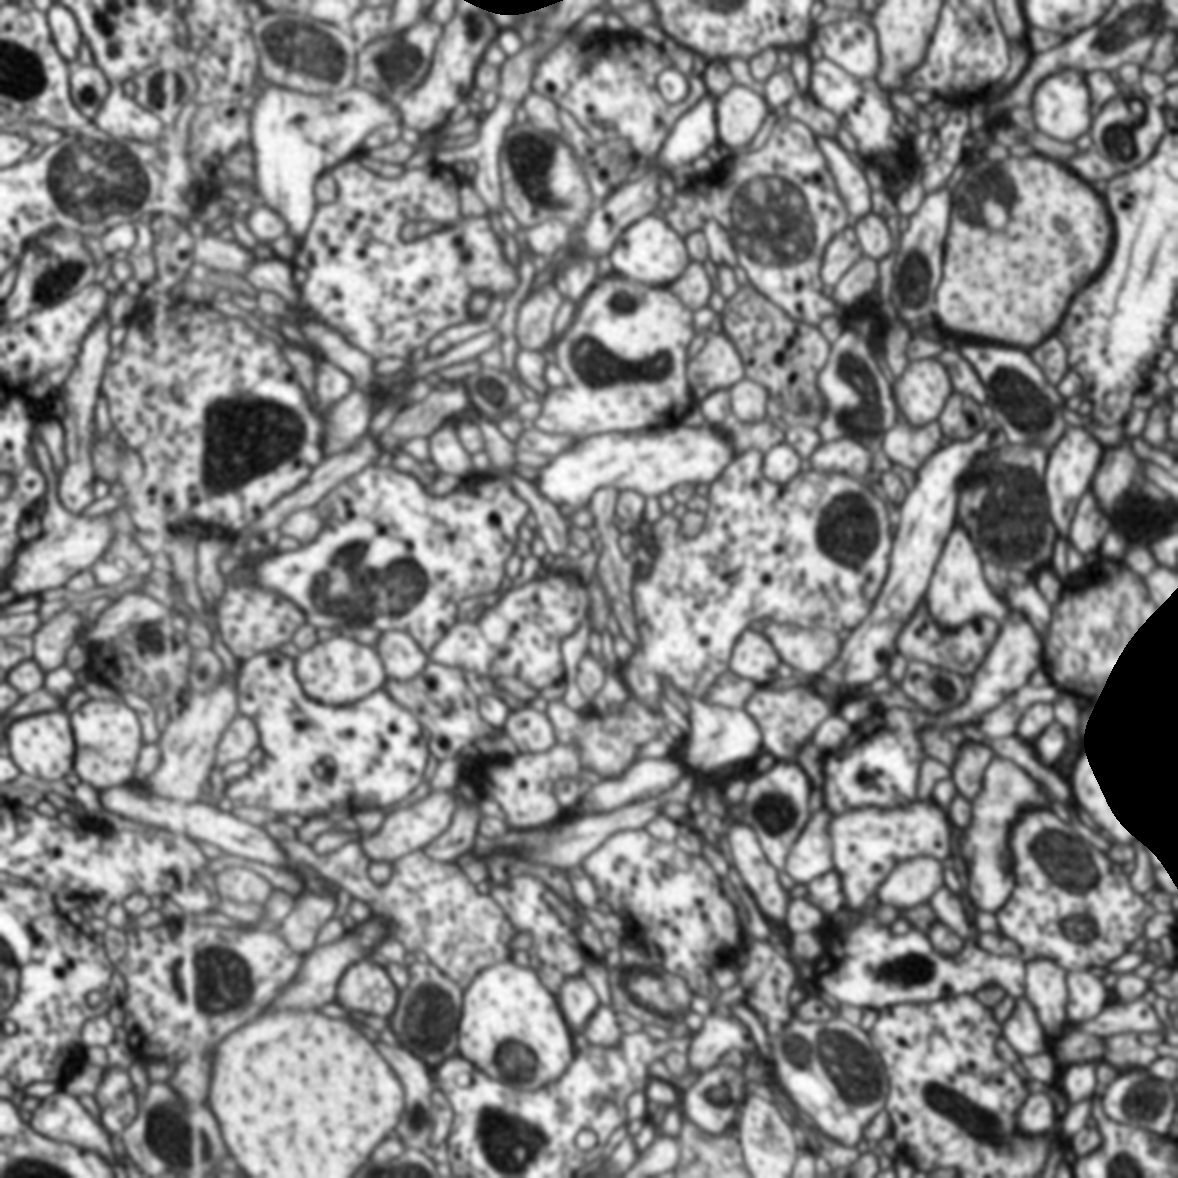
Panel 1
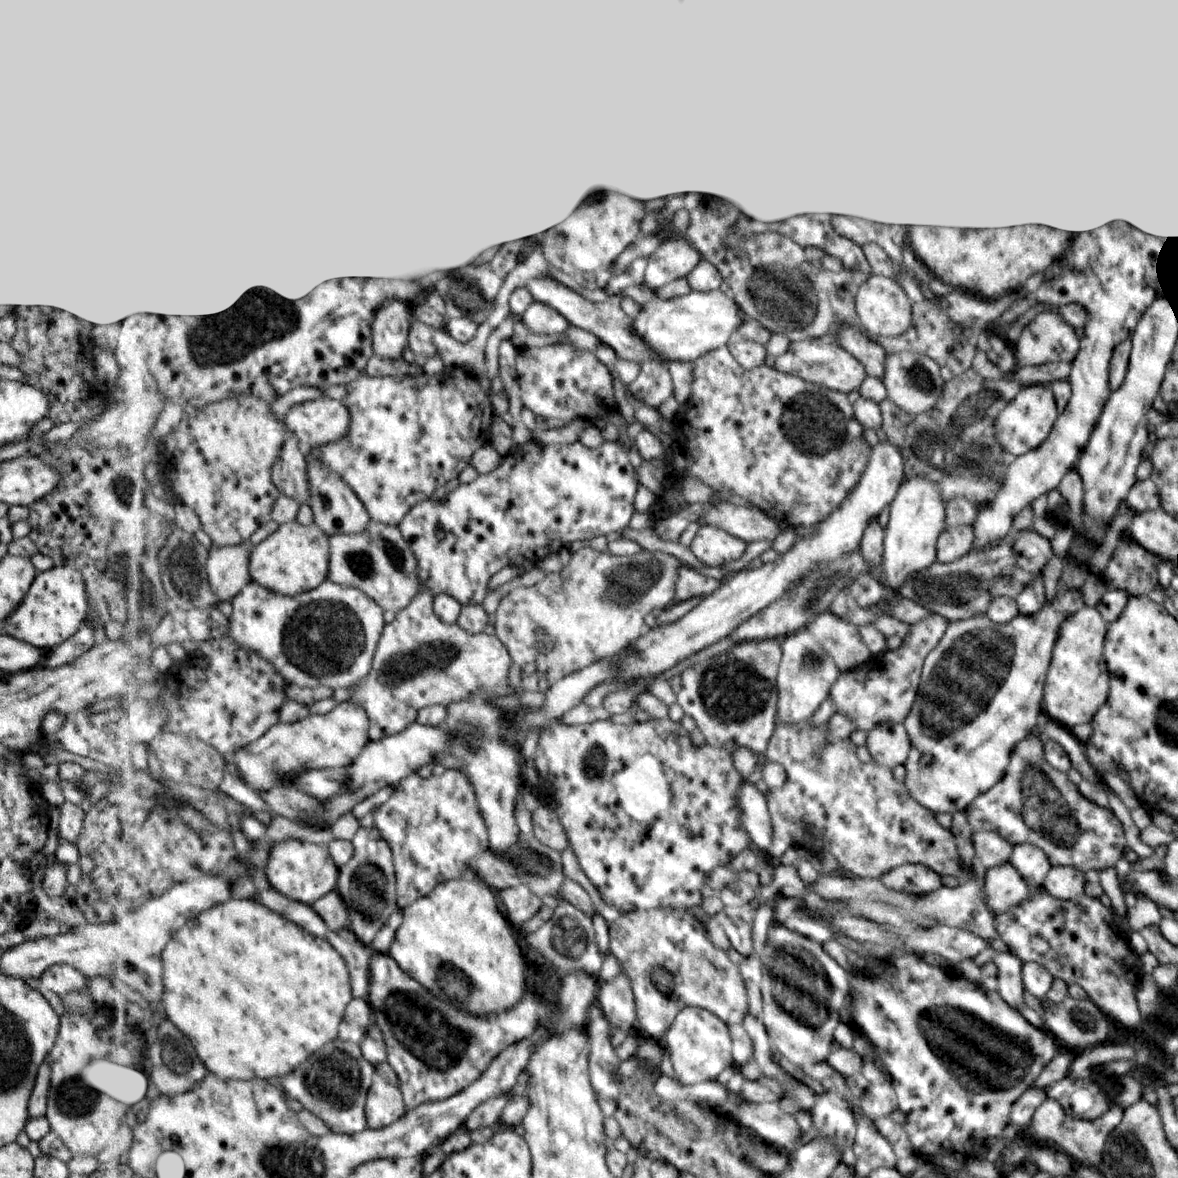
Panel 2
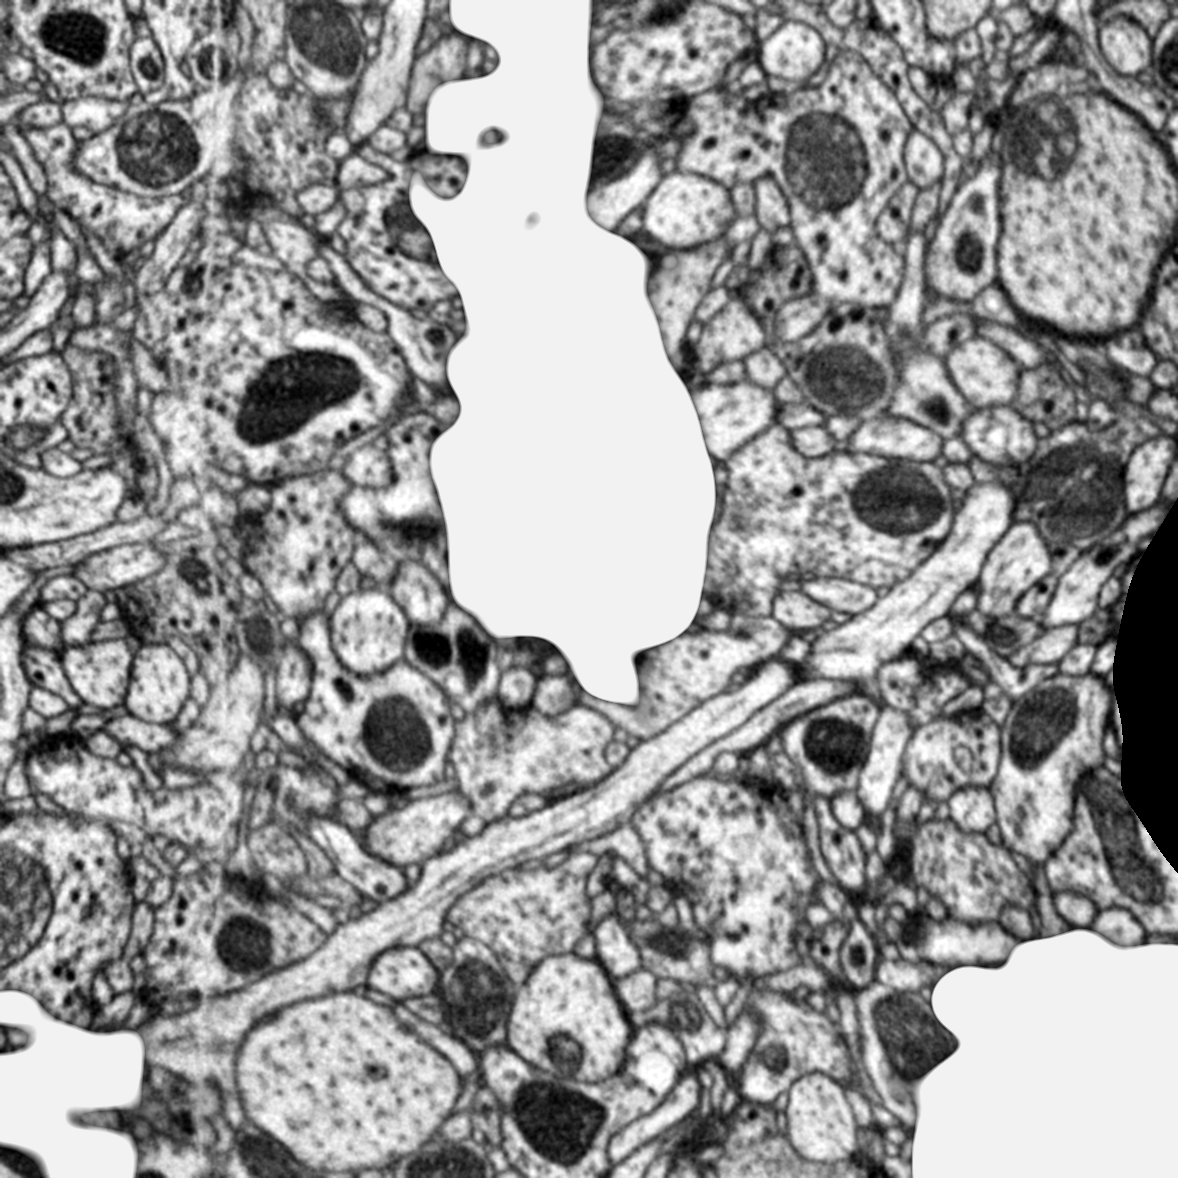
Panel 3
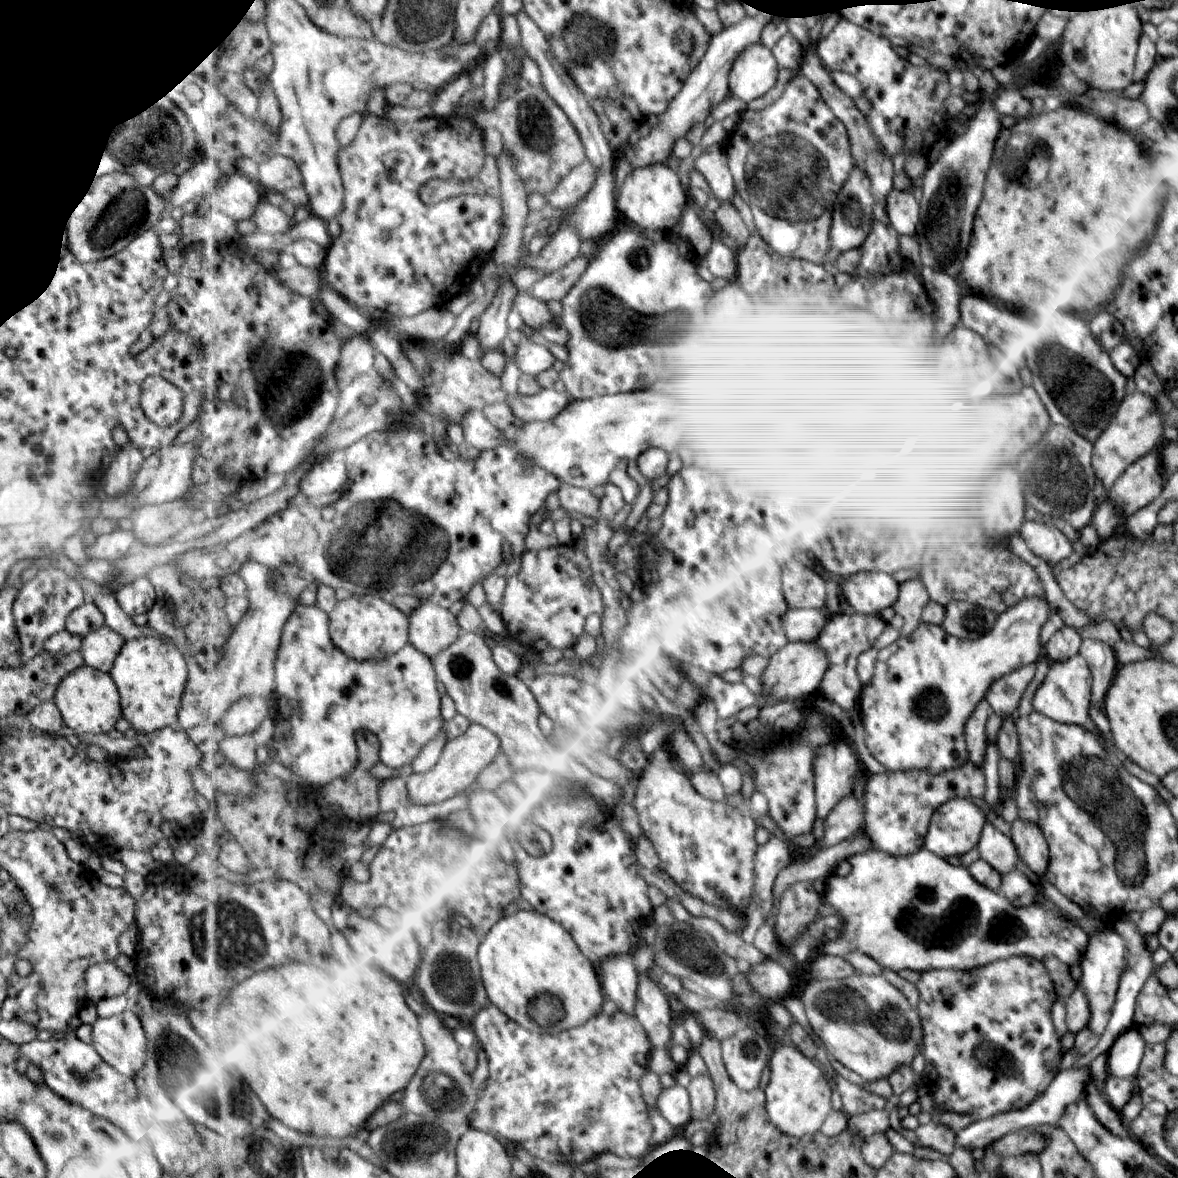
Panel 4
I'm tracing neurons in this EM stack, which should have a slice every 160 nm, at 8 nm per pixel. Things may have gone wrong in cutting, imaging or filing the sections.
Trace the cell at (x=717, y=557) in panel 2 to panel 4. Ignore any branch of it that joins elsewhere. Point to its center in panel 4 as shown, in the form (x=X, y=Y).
(x=804, y=588)

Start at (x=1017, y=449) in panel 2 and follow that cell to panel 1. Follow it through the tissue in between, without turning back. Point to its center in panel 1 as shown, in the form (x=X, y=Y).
(x=1071, y=462)

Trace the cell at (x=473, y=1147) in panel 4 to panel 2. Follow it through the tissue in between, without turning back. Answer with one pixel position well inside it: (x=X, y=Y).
(x=386, y=1104)

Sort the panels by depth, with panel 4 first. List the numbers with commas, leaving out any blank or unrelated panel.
4, 1, 3, 2

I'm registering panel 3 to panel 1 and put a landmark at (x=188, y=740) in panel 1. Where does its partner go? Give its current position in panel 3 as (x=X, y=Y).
(x=236, y=686)

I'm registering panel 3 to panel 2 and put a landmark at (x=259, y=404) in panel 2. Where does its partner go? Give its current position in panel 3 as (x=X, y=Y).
(x=327, y=467)

